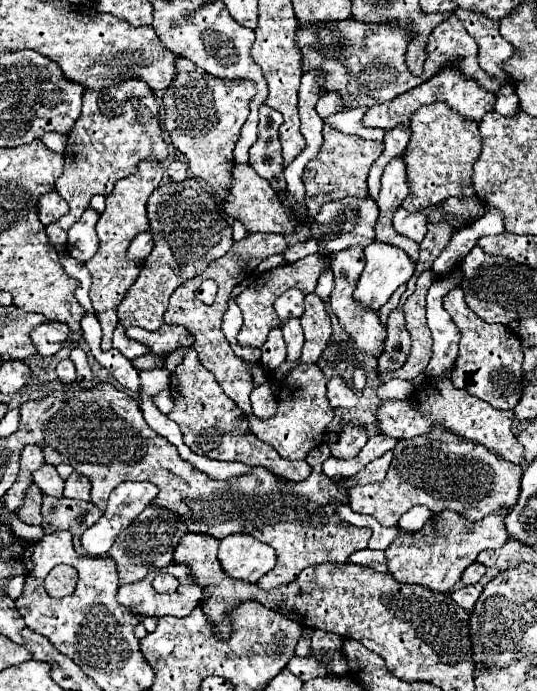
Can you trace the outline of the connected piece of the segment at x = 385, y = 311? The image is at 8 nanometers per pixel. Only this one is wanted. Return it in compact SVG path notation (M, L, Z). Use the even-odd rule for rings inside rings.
M401 285L401 287L393 293L393 297L379 309L379 321L381 321L381 325L387 325L387 317L389 317L389 313L399 305L399 299L401 299L403 293L405 293L405 285Z

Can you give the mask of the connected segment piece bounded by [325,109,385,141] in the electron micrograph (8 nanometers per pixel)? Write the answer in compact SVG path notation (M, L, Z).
M345 109L345 111L339 111L339 113L331 115L329 119L325 119L325 123L331 123L335 129L339 129L343 133L351 133L351 135L357 135L363 139L383 141L383 135L385 135L383 129L363 125L365 113L367 113L367 109Z

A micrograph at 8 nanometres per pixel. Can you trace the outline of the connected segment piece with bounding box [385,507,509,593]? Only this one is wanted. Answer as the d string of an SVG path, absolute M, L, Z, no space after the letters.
M501 507L493 513L489 513L487 517L479 519L479 521L467 521L465 517L461 517L459 513L455 511L441 511L441 513L435 513L427 523L425 523L425 529L419 529L417 533L413 531L403 531L401 529L401 535L385 549L385 555L387 555L387 565L389 565L389 571L391 575L401 581L401 583L421 583L433 591L439 591L439 593L449 593L455 589L455 583L461 579L461 573L471 565L475 563L477 555L481 551L487 551L487 549L499 549L501 545L505 545L507 541L507 533L505 533L505 517L507 517L509 509L507 507Z

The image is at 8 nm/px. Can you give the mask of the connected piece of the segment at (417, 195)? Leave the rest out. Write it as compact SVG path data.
M437 101L413 113L411 131L411 141L403 153L409 197L403 201L401 207L415 213L435 207L447 197L475 197L471 175L473 165L481 155L481 137L477 121L465 119L447 103Z

